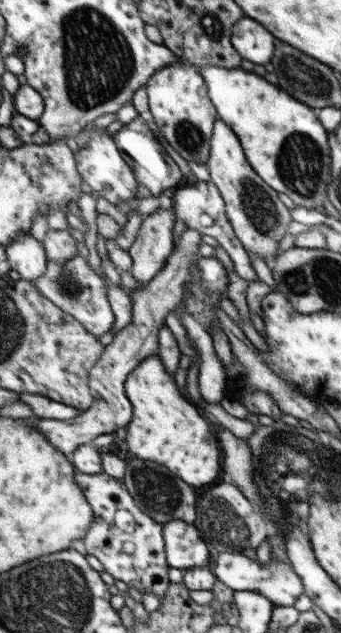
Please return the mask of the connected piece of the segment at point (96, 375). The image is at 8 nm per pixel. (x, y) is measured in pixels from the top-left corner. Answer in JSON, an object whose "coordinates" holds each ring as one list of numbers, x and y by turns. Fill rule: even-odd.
{"coordinates":[[187,228,178,239,175,250,167,257,162,268,141,290,130,293,133,303,132,321,121,329,113,341,105,347,98,363,89,371,89,390,93,395,93,404,83,410,80,415,62,421,55,419,33,419,33,424,44,435,48,443,70,457,82,445,90,444,96,437,103,434,114,434,116,430,127,426,133,416,133,405,125,392,125,381,128,374,134,371,147,355,157,354,159,348,159,331,165,323,165,317,183,301,183,288,190,279,189,265,193,255,199,251,202,235,198,231]]}

